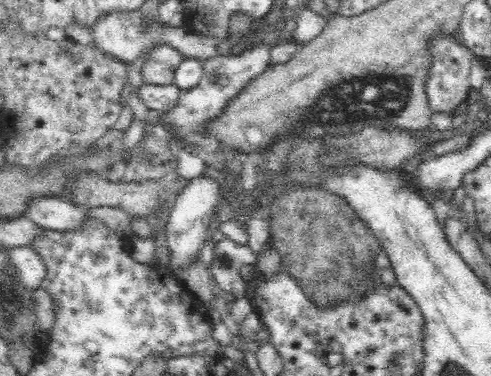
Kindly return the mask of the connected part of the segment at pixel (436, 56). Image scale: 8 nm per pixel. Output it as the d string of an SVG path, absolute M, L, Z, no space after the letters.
M436 39L433 46L433 65L427 82L427 93L434 112L450 113L456 104L468 100L470 70L472 70L473 52L463 43L452 39Z

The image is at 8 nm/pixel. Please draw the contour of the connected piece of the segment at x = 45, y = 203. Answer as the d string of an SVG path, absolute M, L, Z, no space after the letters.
M50 194L28 196L20 216L32 221L40 229L68 230L84 220L88 208L76 207L62 197Z

